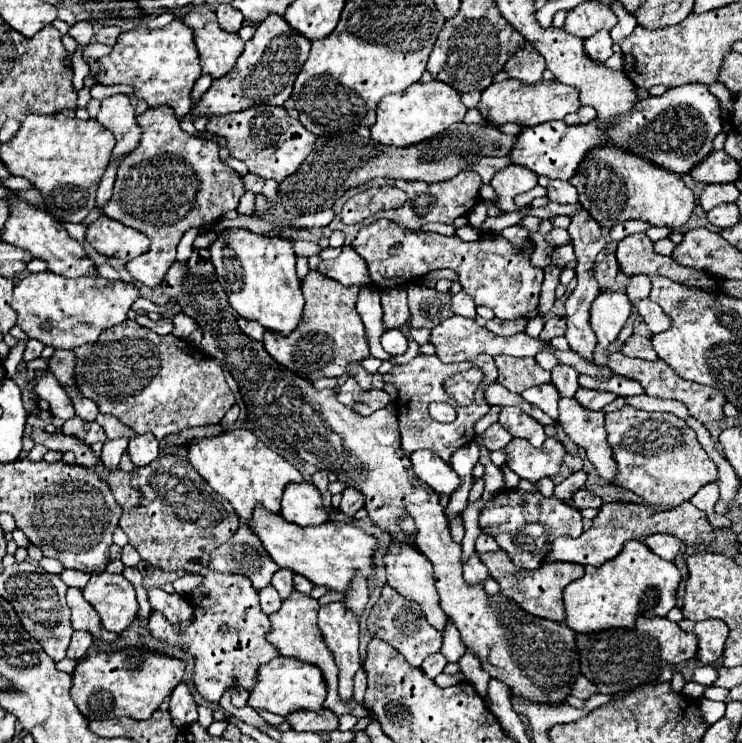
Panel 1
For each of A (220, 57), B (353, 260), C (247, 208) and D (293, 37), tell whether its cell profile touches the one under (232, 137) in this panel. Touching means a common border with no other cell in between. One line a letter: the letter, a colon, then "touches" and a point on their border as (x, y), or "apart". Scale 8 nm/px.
A: apart
B: apart
C: apart
D: touches (246, 108)

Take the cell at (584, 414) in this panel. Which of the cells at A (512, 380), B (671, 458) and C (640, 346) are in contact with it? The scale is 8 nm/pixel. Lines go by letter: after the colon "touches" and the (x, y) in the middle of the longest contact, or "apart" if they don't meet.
A: apart
B: touches (610, 448)
C: apart

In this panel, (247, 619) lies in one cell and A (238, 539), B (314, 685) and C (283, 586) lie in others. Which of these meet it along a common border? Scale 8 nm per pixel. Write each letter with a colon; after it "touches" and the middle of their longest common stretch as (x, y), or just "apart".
A: touches (236, 574)
B: touches (258, 670)
C: apart

